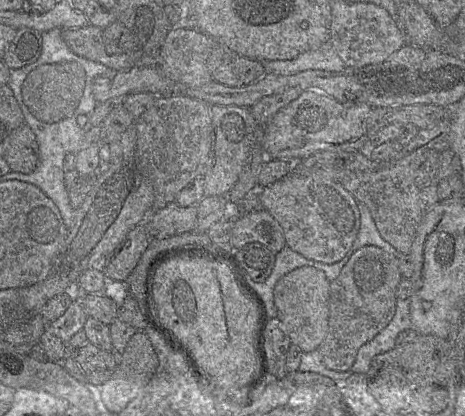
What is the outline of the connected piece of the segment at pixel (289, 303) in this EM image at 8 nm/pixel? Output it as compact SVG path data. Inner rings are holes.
M301 266L285 274L274 288L274 303L277 317L284 325L284 331L290 337L291 343L300 347L303 352L311 352L322 344L329 328L329 297L330 281L325 273L312 266Z

